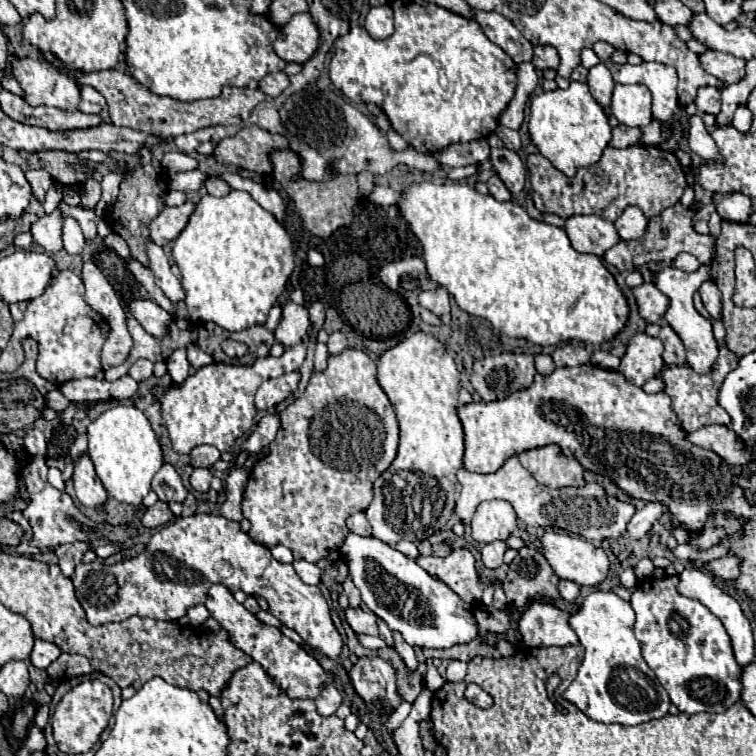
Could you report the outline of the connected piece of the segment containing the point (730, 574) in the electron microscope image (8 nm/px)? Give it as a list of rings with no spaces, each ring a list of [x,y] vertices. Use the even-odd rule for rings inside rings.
[[[722,557],[710,563],[702,565],[704,569],[708,569],[712,575],[722,577],[722,579],[738,579],[740,577],[740,557]]]

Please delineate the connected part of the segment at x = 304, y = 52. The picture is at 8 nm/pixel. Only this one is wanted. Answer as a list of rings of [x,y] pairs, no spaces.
[[[310,13],[294,15],[280,31],[274,51],[288,63],[306,63],[318,49],[318,27]]]

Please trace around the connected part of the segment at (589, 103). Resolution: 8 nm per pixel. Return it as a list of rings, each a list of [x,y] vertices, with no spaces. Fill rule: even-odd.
[[[572,81],[568,89],[556,89],[556,91],[544,91],[542,95],[532,97],[530,103],[530,139],[538,147],[538,151],[566,177],[572,177],[580,167],[590,167],[600,161],[602,149],[610,143],[612,139],[612,127],[608,125],[608,115],[604,107],[590,95],[586,83]]]

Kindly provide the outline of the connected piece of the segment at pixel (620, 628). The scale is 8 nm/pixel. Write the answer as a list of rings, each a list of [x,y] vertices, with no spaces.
[[[592,591],[588,597],[584,597],[580,611],[570,617],[570,627],[578,635],[586,653],[584,653],[584,661],[578,669],[576,679],[562,695],[568,703],[576,705],[584,715],[600,723],[638,725],[638,723],[646,723],[652,719],[660,719],[668,713],[672,705],[670,697],[666,689],[658,683],[654,671],[646,665],[646,661],[640,655],[640,643],[634,637],[634,611],[628,601],[620,599],[614,591]]]

